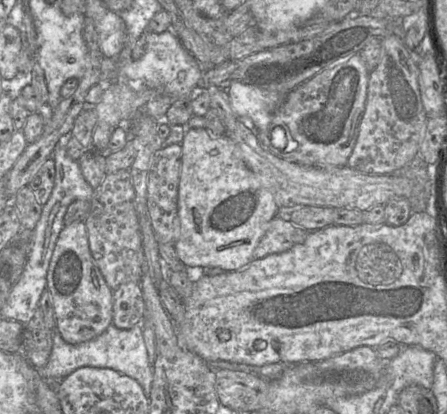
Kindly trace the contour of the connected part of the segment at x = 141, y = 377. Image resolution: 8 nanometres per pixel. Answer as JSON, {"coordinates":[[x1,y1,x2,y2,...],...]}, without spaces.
{"coordinates":[[111,323,97,337,79,344,69,344,58,332,54,332,52,351,46,365,38,369,40,376,48,384,59,384,66,376,81,367,110,368,135,379,149,397,153,382,153,367,149,362,143,339,143,327,136,325,131,329,119,329]]}

